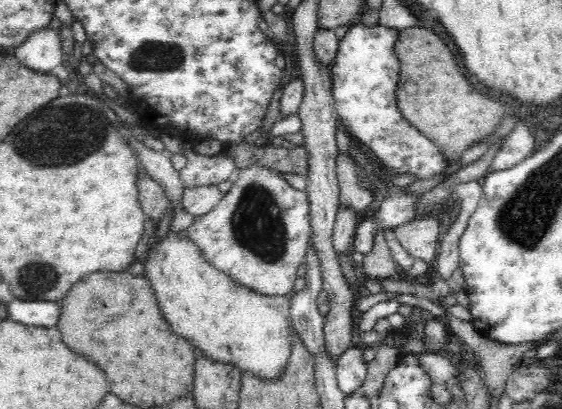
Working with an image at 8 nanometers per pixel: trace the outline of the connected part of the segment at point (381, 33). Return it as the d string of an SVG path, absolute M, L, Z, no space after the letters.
M355 24L346 32L339 41L335 60L329 68L332 75L332 97L340 118L339 124L352 140L372 156L374 162L377 162L377 168L387 179L411 174L417 181L427 180L441 175L449 167L450 160L399 112L395 96L400 65L394 53L397 39L398 30L387 28L386 25L369 28Z

